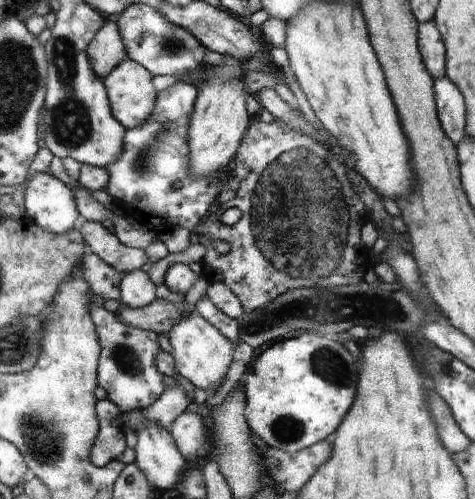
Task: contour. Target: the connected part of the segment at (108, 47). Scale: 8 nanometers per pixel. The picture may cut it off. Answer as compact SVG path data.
M107 19L89 46L90 63L102 81L127 59L125 42L118 31L116 19Z

